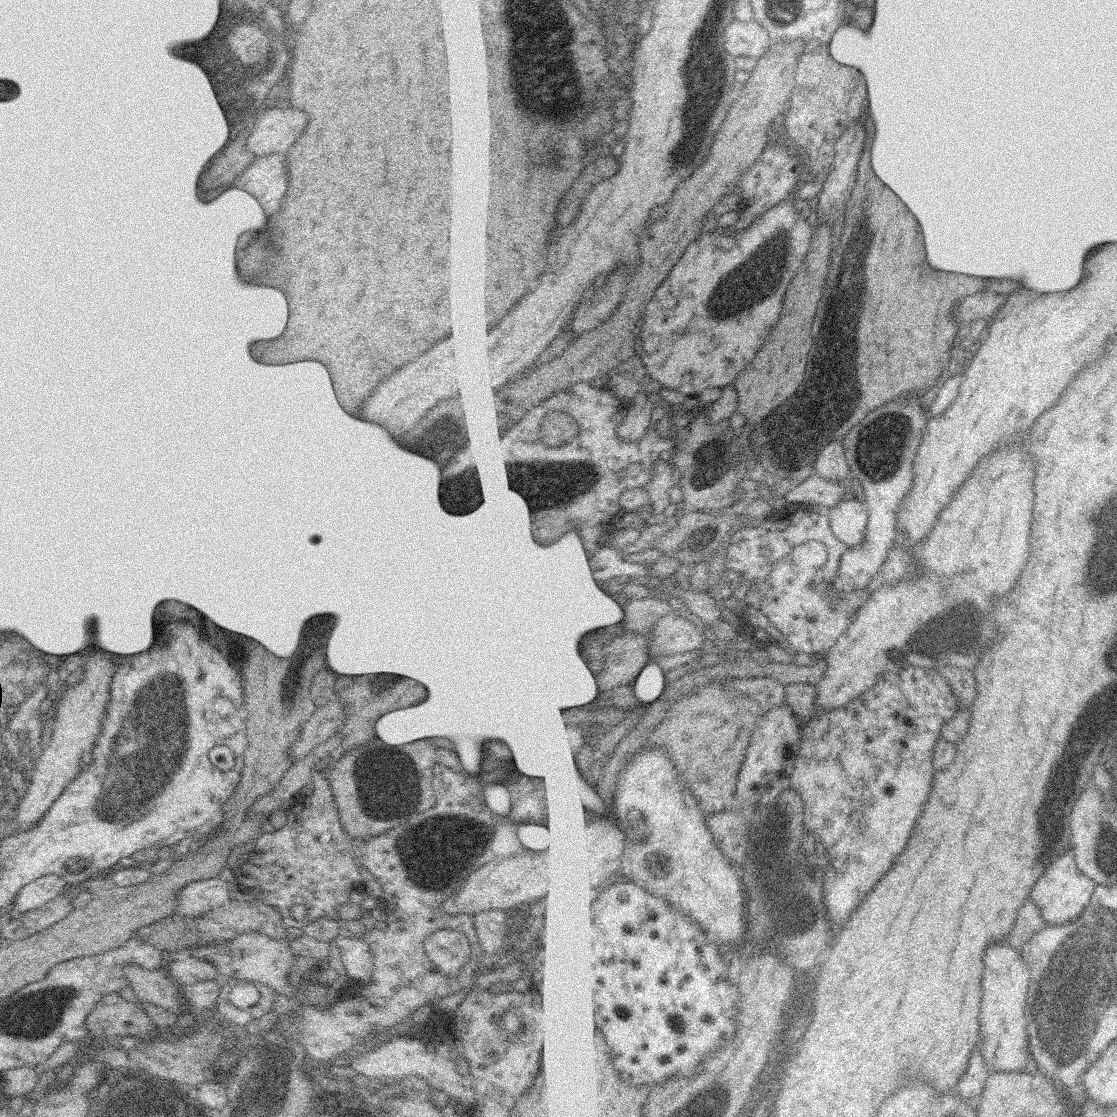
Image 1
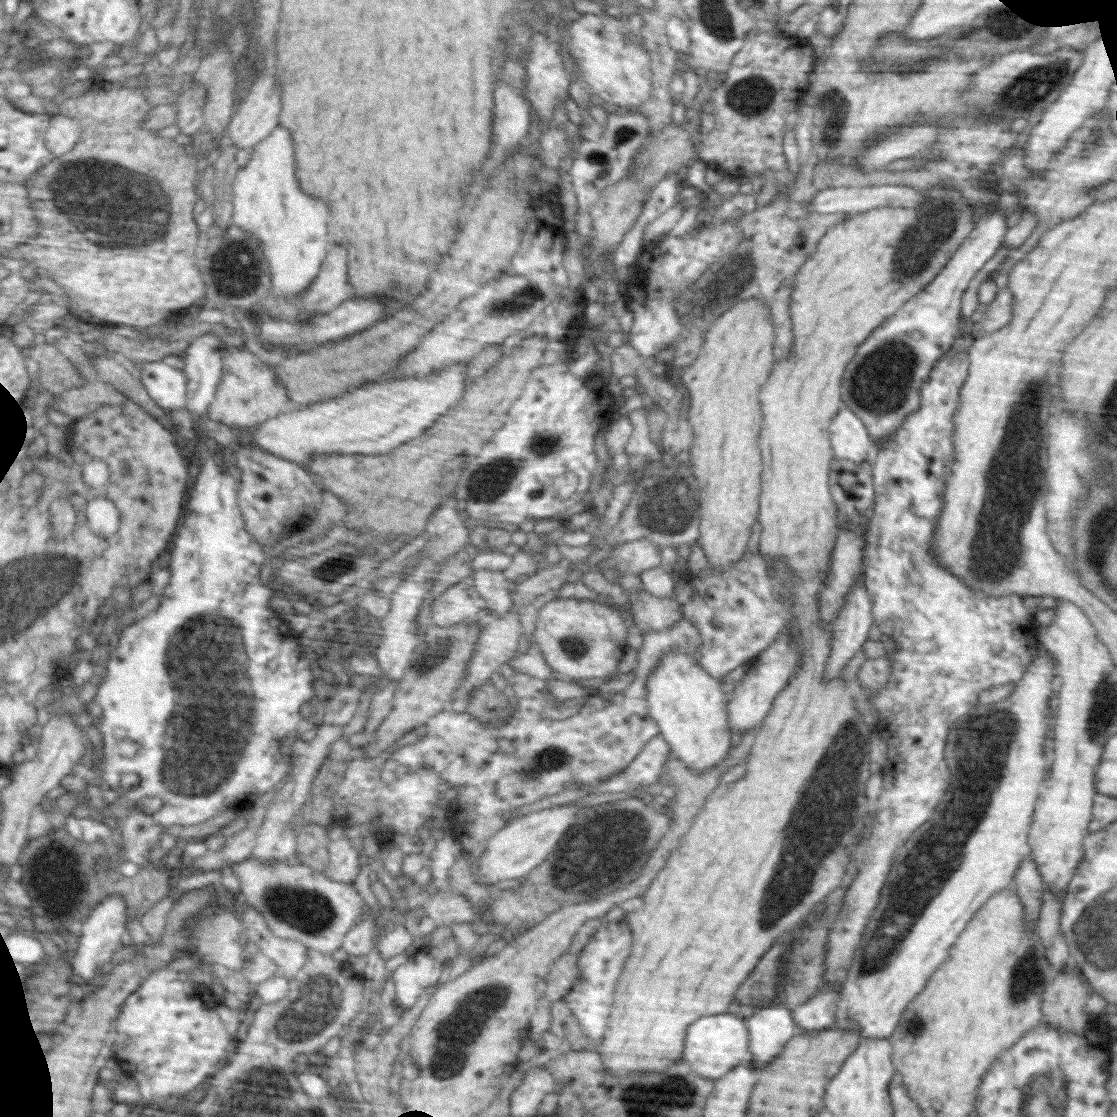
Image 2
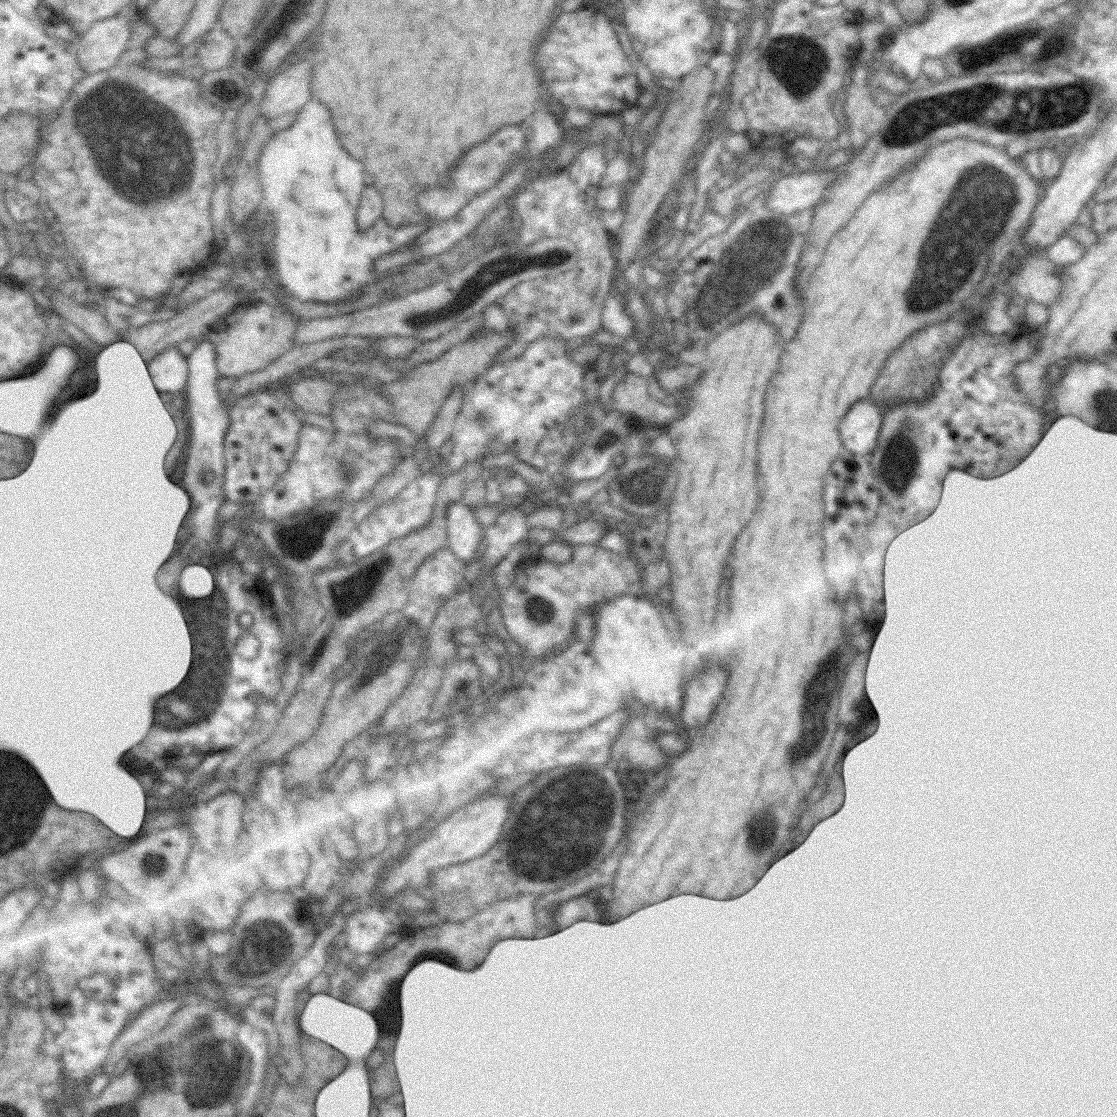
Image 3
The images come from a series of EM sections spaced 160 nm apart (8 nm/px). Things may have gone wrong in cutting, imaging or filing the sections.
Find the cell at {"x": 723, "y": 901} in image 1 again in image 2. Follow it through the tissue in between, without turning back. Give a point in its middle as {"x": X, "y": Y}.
{"x": 686, "y": 701}

